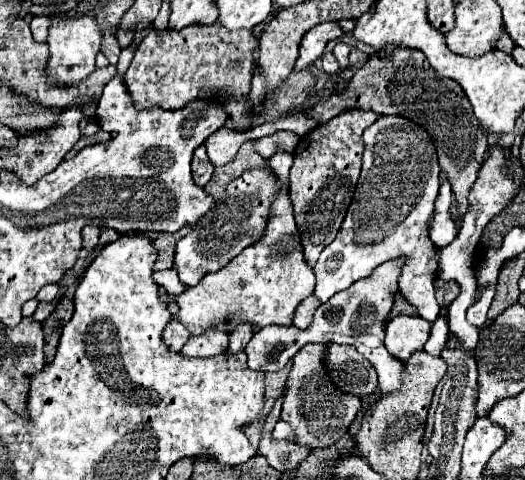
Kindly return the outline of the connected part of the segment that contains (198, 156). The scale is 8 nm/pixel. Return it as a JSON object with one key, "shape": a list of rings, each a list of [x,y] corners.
{"shape":[[[201,144],[193,154],[193,180],[197,186],[205,186],[213,174],[213,164],[207,158],[205,146]]]}

